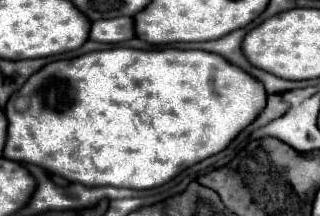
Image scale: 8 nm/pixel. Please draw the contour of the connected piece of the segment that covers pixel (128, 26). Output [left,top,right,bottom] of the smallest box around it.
[90,19,134,43]

